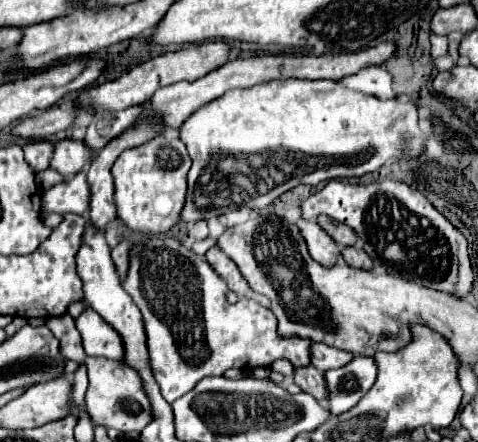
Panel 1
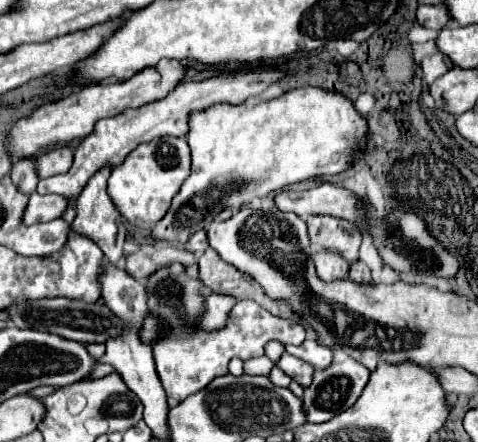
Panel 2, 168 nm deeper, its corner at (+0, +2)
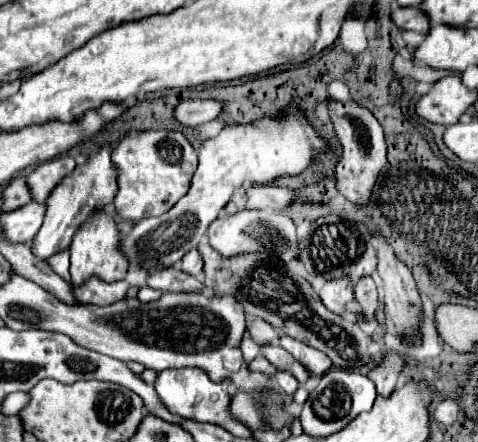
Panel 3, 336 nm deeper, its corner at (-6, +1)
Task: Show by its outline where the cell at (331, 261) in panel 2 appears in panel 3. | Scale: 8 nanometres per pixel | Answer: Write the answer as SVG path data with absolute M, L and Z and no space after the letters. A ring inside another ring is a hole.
M343 276L339 280L327 280L319 292L321 302L335 314L345 314L349 302L353 300L353 280Z

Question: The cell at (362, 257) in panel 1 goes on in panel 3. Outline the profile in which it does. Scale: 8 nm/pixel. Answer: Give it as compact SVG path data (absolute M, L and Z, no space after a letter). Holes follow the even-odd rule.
M363 276L355 284L355 298L361 304L361 312L365 320L373 320L373 312L377 308L377 286L371 276Z

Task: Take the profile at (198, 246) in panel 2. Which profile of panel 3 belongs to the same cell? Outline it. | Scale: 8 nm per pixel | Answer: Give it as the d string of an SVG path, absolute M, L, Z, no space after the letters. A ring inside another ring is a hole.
M197 248L189 250L185 256L183 256L183 264L181 264L181 270L187 272L187 274L193 274L195 278L201 278L203 276L203 256Z

